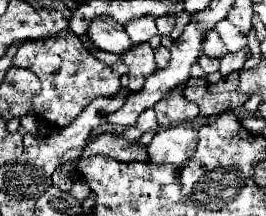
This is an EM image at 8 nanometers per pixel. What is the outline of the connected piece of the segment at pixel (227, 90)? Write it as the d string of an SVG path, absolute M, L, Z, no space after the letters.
M236 72L216 84L190 78L188 86L184 90L184 96L190 102L196 102L200 106L200 116L206 116L206 118L220 116L228 110L234 110L250 98L250 94L238 92L238 74Z

